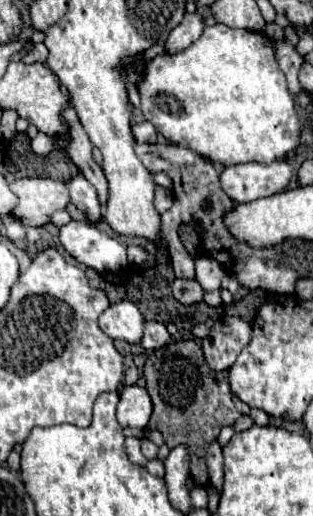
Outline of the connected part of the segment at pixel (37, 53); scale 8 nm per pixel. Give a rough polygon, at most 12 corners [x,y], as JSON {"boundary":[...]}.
{"boundary":[[40,42],[24,58],[24,62],[44,62],[48,48]]}

